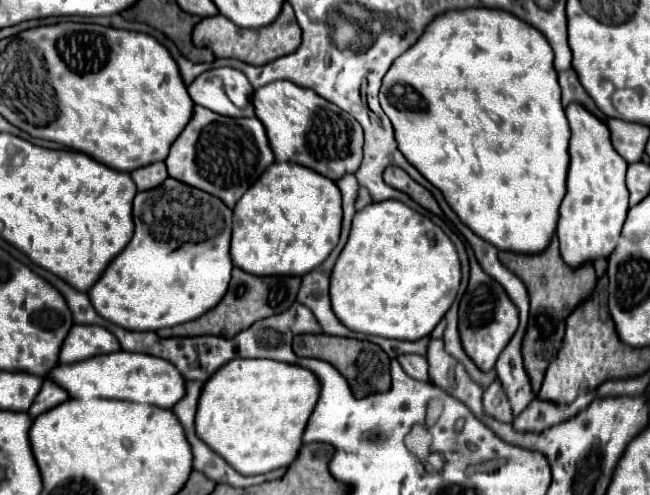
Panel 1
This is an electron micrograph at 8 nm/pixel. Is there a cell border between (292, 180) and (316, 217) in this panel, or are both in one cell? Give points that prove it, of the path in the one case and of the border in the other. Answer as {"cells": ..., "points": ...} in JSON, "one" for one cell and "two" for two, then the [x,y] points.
{"cells":"one","points":[[312,203]]}

